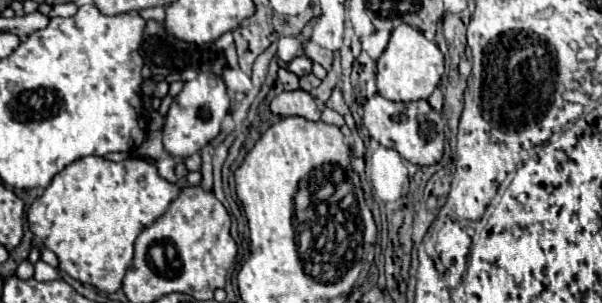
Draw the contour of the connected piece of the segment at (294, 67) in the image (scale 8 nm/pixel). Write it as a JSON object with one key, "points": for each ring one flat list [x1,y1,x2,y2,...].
{"points":[[302,55,302,57,294,57,294,59,288,63,286,69,288,69,290,73,298,75,298,77,304,77,304,75,308,75,308,73,312,71,312,61,306,59,304,55]]}

